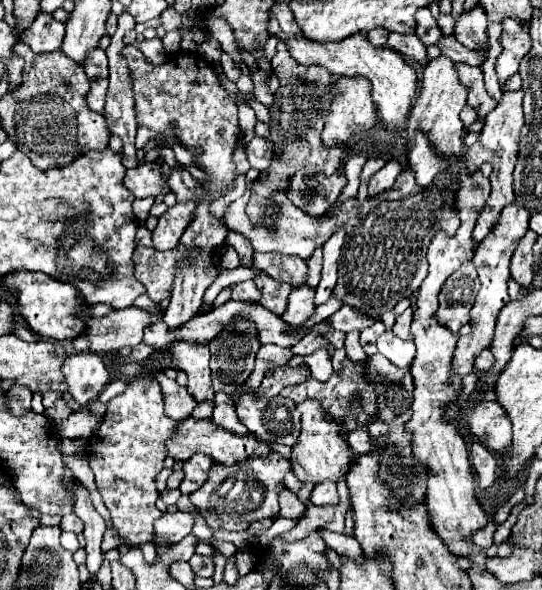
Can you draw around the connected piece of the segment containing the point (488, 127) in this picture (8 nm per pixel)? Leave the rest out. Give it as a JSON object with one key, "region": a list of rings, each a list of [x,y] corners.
{"region":[[[523,90],[519,92],[503,92],[499,104],[495,110],[491,110],[485,118],[485,126],[483,132],[479,134],[479,142],[475,142],[467,152],[465,152],[465,164],[471,172],[479,170],[485,162],[493,166],[493,172],[489,176],[491,182],[491,194],[485,202],[485,206],[479,210],[477,222],[475,222],[475,230],[473,230],[473,240],[475,240],[475,248],[483,242],[483,238],[495,228],[495,224],[499,222],[501,210],[511,204],[515,200],[513,196],[513,168],[517,162],[517,154],[519,154],[519,134],[523,128]]]}

